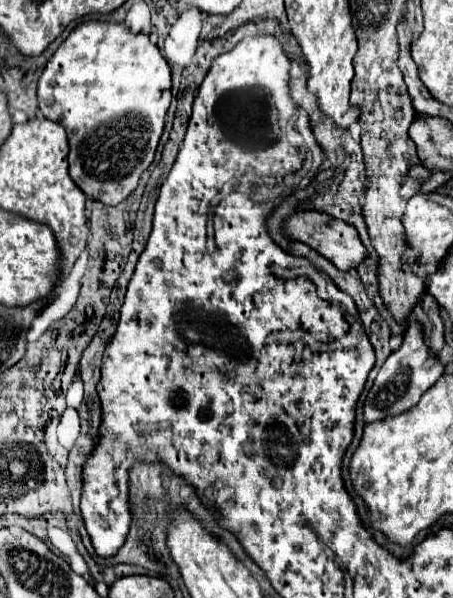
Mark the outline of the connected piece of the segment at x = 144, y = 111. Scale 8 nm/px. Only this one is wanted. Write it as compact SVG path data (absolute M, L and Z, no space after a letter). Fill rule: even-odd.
M85 21L77 25L59 49L47 61L37 87L39 109L51 119L69 127L69 175L79 189L105 203L119 205L137 187L141 173L151 165L159 137L163 133L165 115L171 105L171 69L157 45L145 33L131 33L125 25ZM109 137L119 137L119 143L103 143Z

